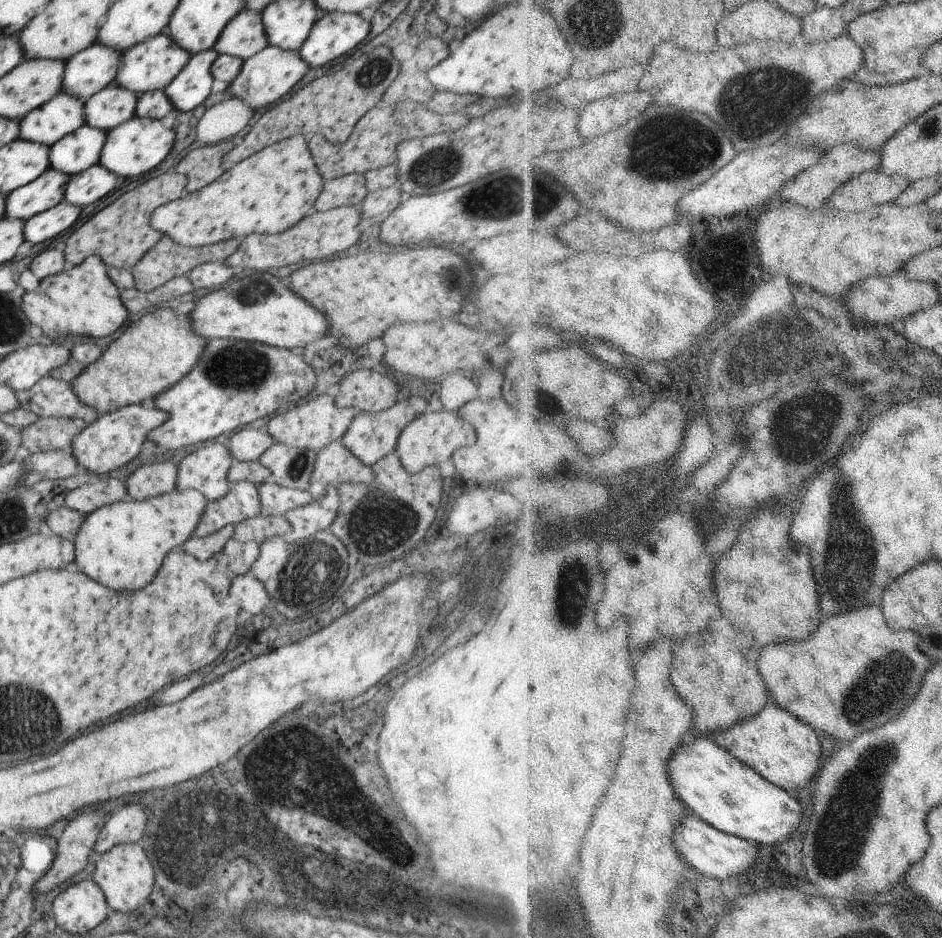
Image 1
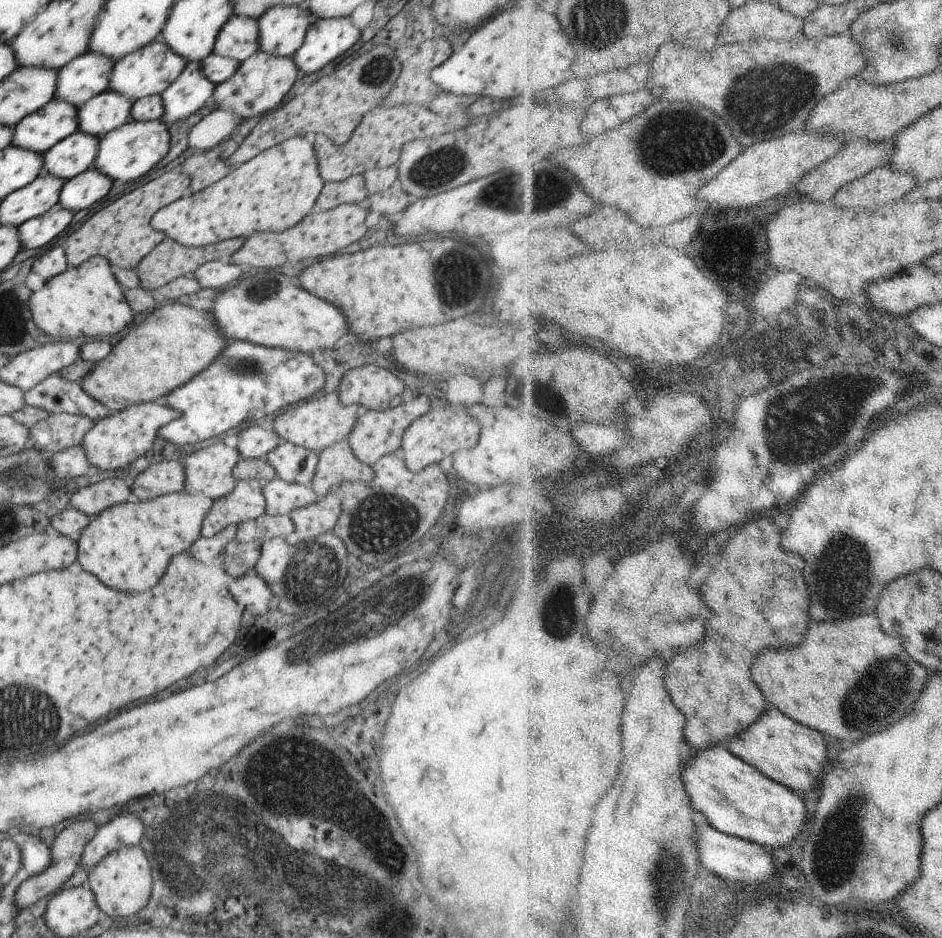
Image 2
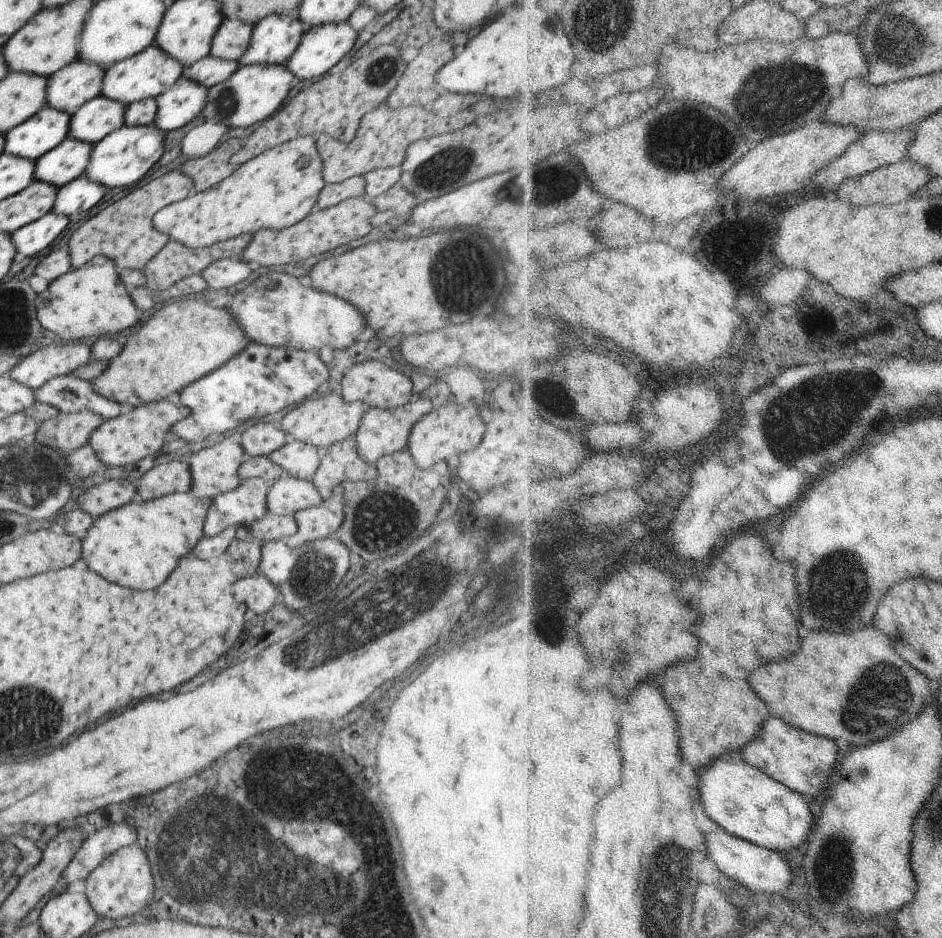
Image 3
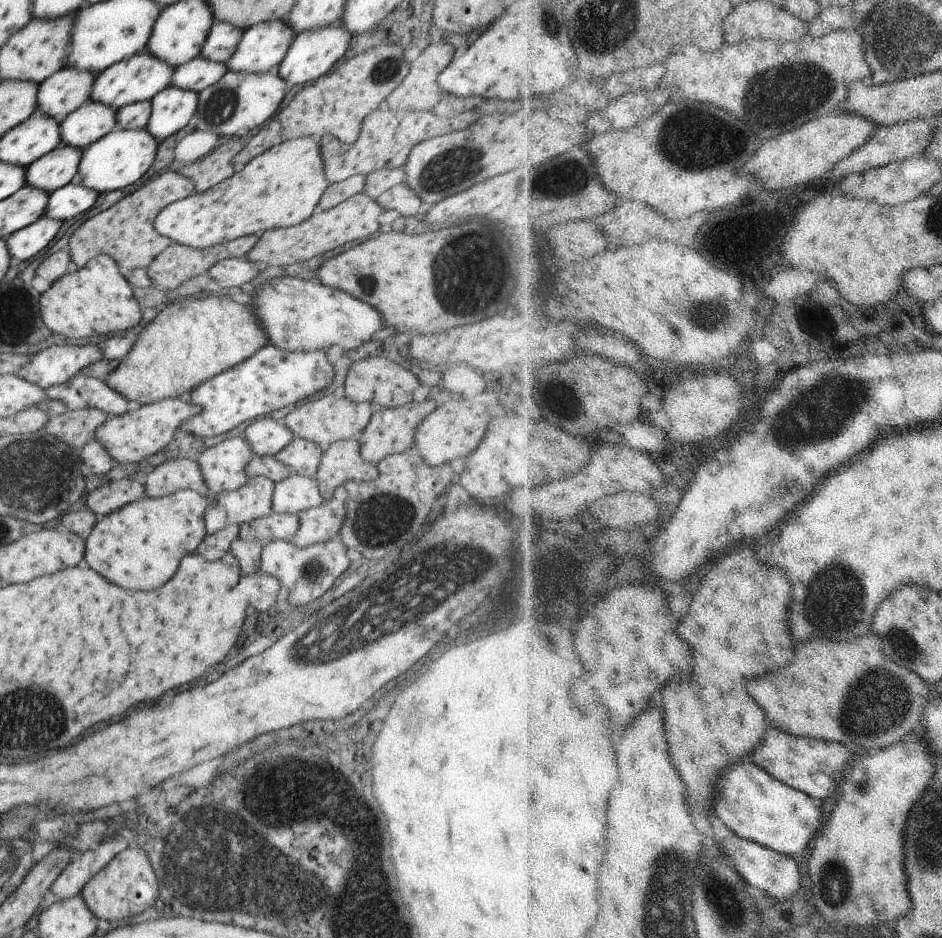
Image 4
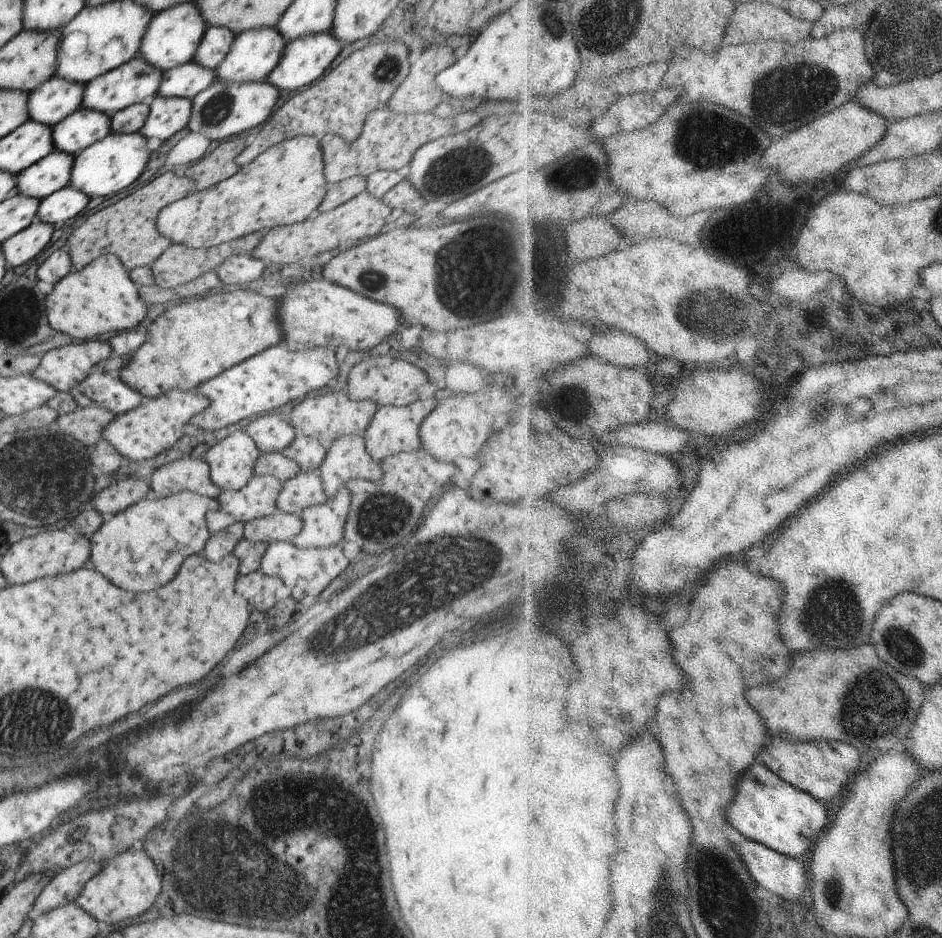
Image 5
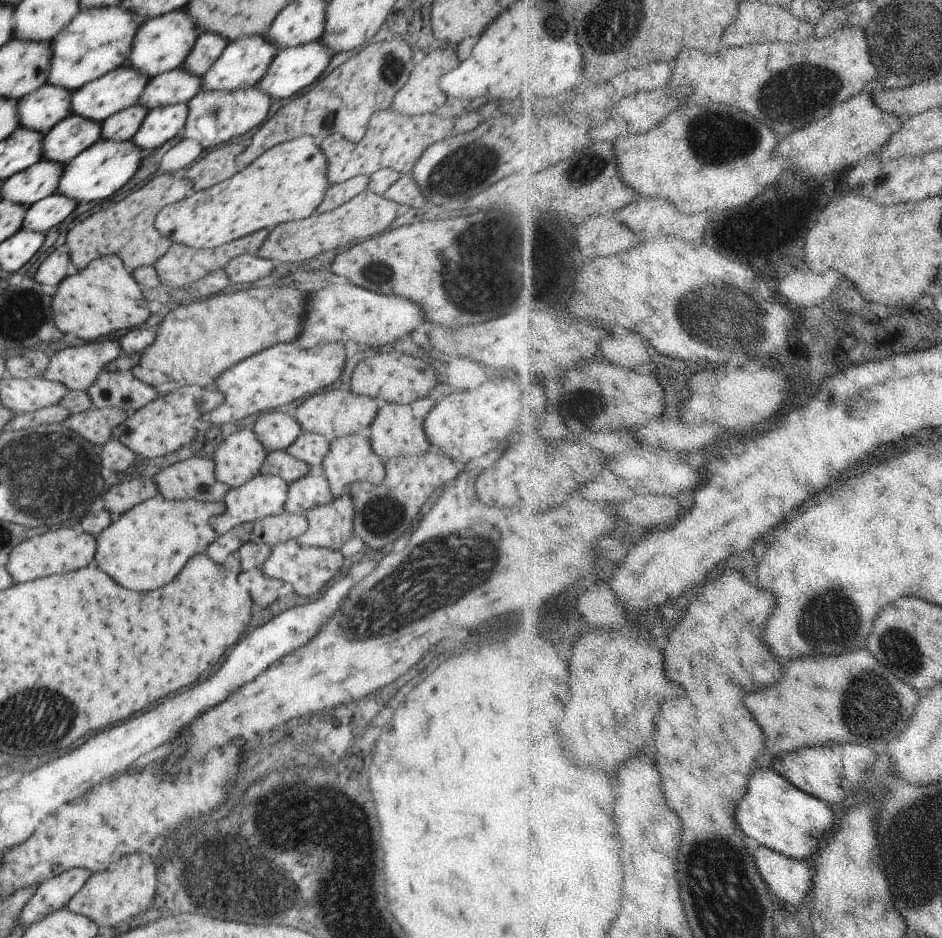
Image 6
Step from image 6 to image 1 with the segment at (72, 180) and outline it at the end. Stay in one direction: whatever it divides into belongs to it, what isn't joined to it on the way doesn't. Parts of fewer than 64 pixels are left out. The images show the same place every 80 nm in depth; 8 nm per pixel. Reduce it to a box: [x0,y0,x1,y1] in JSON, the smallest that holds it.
[99,115,174,178]

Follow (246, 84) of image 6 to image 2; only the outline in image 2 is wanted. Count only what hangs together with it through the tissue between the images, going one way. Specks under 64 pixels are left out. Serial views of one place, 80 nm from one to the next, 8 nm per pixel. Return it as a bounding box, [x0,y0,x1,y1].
[258,5,314,57]

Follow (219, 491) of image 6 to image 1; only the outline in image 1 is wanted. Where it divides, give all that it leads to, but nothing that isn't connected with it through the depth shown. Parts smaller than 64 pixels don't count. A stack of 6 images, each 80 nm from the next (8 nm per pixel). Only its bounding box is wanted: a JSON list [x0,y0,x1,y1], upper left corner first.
[125,462,177,501]

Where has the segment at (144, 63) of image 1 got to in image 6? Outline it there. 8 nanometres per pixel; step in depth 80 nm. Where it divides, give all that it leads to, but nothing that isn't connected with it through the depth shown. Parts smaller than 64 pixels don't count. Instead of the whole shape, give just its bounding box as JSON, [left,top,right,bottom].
[71,65,149,123]

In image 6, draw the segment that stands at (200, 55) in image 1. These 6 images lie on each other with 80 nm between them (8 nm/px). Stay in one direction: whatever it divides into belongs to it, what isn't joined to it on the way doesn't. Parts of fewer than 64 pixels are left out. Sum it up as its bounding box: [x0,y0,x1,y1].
[131,102,189,150]

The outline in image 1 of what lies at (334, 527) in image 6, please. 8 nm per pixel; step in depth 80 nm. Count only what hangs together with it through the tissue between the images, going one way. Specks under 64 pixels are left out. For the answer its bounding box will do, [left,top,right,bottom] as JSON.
[283,486,340,543]

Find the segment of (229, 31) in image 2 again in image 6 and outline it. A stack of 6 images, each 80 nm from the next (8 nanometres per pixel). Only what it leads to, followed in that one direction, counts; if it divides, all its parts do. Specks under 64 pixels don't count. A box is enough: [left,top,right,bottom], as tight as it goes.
[182,32,227,77]

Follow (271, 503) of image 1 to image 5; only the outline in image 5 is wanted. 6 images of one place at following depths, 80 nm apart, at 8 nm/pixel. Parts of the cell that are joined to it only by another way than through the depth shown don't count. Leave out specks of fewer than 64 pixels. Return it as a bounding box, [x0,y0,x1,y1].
[277,471,327,516]

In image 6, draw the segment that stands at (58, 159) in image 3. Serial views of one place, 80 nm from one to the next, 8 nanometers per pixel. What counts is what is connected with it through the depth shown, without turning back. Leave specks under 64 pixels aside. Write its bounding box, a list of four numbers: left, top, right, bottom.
[1,157,65,208]

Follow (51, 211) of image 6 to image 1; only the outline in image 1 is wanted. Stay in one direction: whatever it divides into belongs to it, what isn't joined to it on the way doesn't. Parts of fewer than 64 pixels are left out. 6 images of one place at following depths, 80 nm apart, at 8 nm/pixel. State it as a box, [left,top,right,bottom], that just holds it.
[64,162,120,209]

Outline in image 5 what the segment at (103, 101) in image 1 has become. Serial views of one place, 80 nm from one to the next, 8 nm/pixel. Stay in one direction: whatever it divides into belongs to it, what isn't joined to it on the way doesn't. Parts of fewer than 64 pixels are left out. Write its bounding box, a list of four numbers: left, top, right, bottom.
[53,107,111,156]

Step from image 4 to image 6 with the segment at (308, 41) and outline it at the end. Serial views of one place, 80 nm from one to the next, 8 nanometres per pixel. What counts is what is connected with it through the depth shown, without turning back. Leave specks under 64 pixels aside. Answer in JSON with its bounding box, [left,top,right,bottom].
[258,39,334,100]

